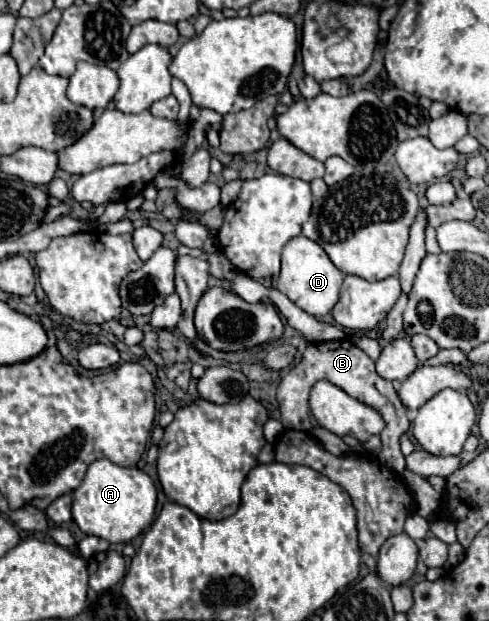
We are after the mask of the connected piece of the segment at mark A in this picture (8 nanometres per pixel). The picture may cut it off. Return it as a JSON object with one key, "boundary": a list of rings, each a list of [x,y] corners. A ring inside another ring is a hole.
{"boundary":[[[107,458],[89,464],[83,482],[73,492],[73,520],[91,536],[99,536],[111,544],[131,542],[143,534],[155,516],[157,488],[153,480],[139,468],[123,468]]]}

